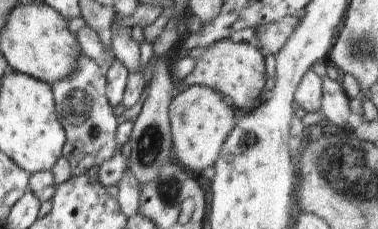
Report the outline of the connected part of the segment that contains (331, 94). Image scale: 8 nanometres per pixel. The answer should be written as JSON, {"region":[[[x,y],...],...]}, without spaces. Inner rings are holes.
{"region":[[[329,76],[321,79],[320,113],[331,123],[337,124],[339,129],[349,127],[348,117],[352,113],[349,108],[351,99],[344,92],[341,80],[331,80]]]}

